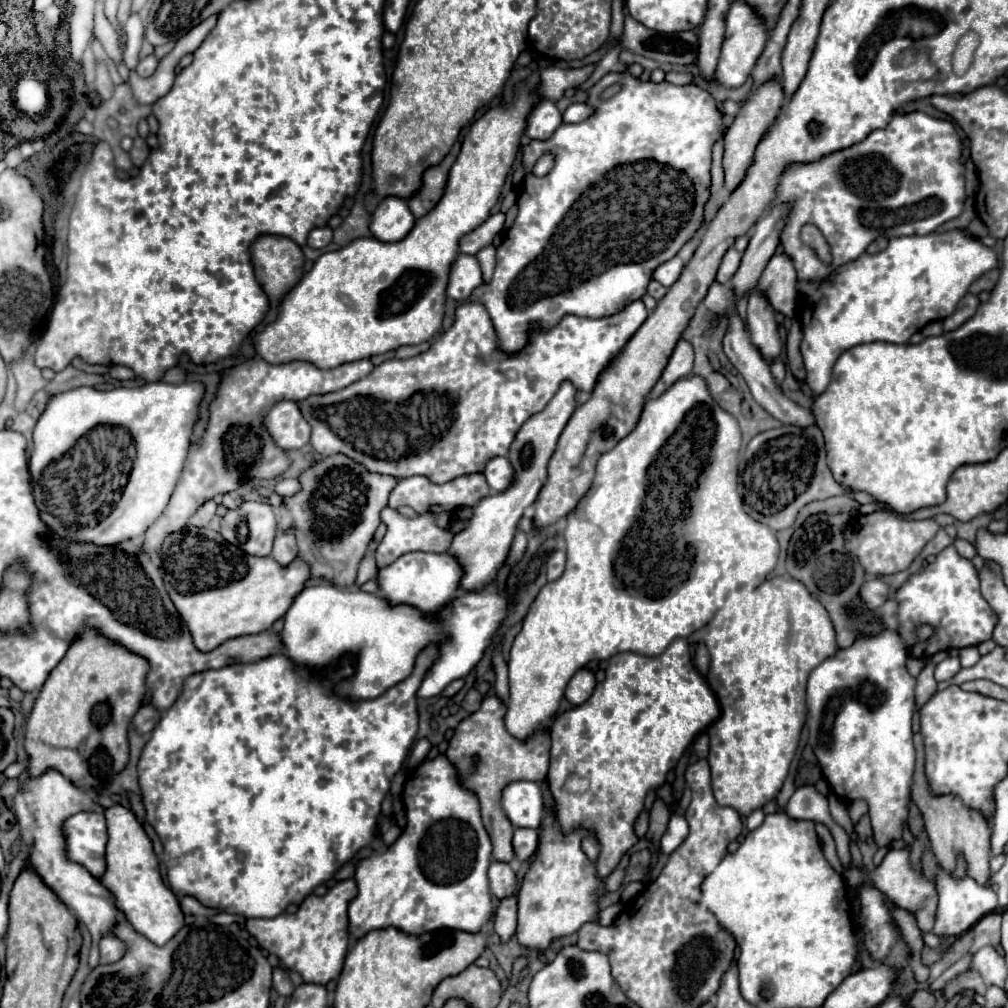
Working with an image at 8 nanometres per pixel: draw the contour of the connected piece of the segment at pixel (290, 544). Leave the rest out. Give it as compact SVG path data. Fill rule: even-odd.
M278 533L276 541L274 541L274 549L272 549L272 557L280 563L280 565L288 565L296 559L296 539L292 537L292 533Z

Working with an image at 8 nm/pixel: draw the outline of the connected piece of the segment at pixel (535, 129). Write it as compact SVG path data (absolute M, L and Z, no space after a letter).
M542 99L528 117L526 135L530 139L550 139L552 133L562 125L562 113L550 99Z

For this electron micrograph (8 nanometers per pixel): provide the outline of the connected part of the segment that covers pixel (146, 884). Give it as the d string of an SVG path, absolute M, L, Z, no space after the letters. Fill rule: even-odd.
M116 803L108 807L104 817L108 825L108 845L106 871L100 877L100 883L114 895L118 911L138 933L142 933L154 945L164 945L184 927L184 915L176 895L162 881L152 841L136 821L134 813L122 805Z

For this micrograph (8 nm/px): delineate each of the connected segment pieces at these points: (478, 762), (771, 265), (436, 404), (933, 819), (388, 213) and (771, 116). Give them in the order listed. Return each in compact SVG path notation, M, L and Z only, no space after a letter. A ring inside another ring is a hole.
M486 697L476 713L460 721L446 749L446 757L460 771L460 783L478 795L480 809L482 809L482 821L492 839L492 845L494 845L492 855L496 861L514 859L512 857L514 827L504 817L504 811L500 809L500 793L504 785L518 781L518 779L540 781L540 777L546 777L548 773L548 757L550 757L548 731L540 729L526 741L518 741L504 727L504 713L506 713L506 705L498 697Z
M780 253L768 261L756 287L758 287L758 291L762 291L766 295L768 303L772 305L774 311L794 315L796 295L798 295L796 283L798 283L798 279L796 279L792 259L784 253Z
M640 299L620 313L602 319L566 315L554 329L534 331L530 345L520 353L504 353L498 349L488 311L482 303L472 301L456 309L452 327L436 337L428 351L410 359L384 361L368 377L334 393L310 395L298 407L312 427L310 443L318 455L344 453L372 473L384 473L396 479L424 475L434 483L448 483L460 475L482 473L492 457L506 457L522 423L546 407L562 381L572 381L576 389L590 393L600 371L620 353L646 317L648 311Z
M916 753L916 769L914 769L910 793L912 793L910 799L922 811L924 825L926 825L926 831L928 831L928 837L932 843L932 851L934 851L934 857L936 857L938 865L942 867L942 871L952 875L956 869L956 859L964 857L968 877L978 881L978 885L986 885L990 881L990 865L988 865L988 861L990 861L990 831L992 831L990 823L980 813L964 807L956 795L936 797L930 793L926 777L924 777L922 753Z
M386 197L372 215L372 235L380 241L400 241L414 227L416 219L408 209L408 203L400 197Z
M770 81L750 91L748 101L740 107L740 113L736 115L734 123L728 127L724 135L724 183L728 191L734 191L746 177L748 167L754 163L756 145L778 119L782 105L784 105L784 91L782 91L780 81Z

